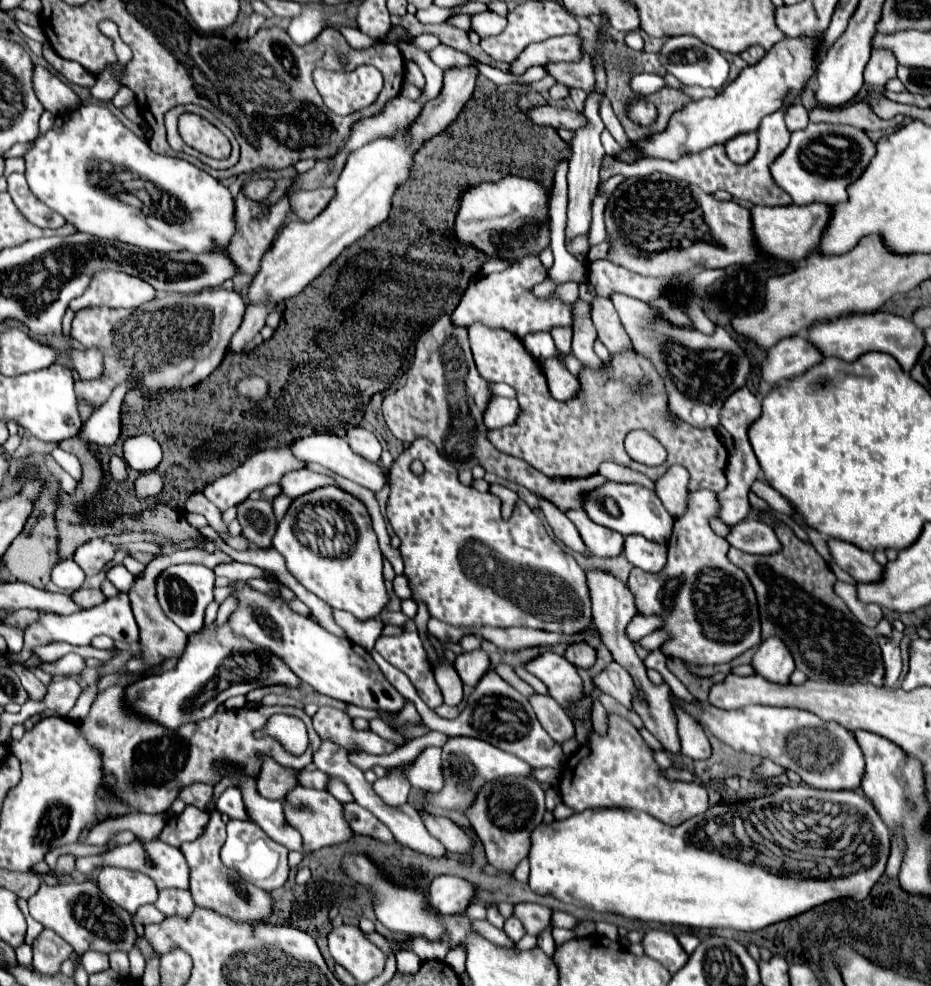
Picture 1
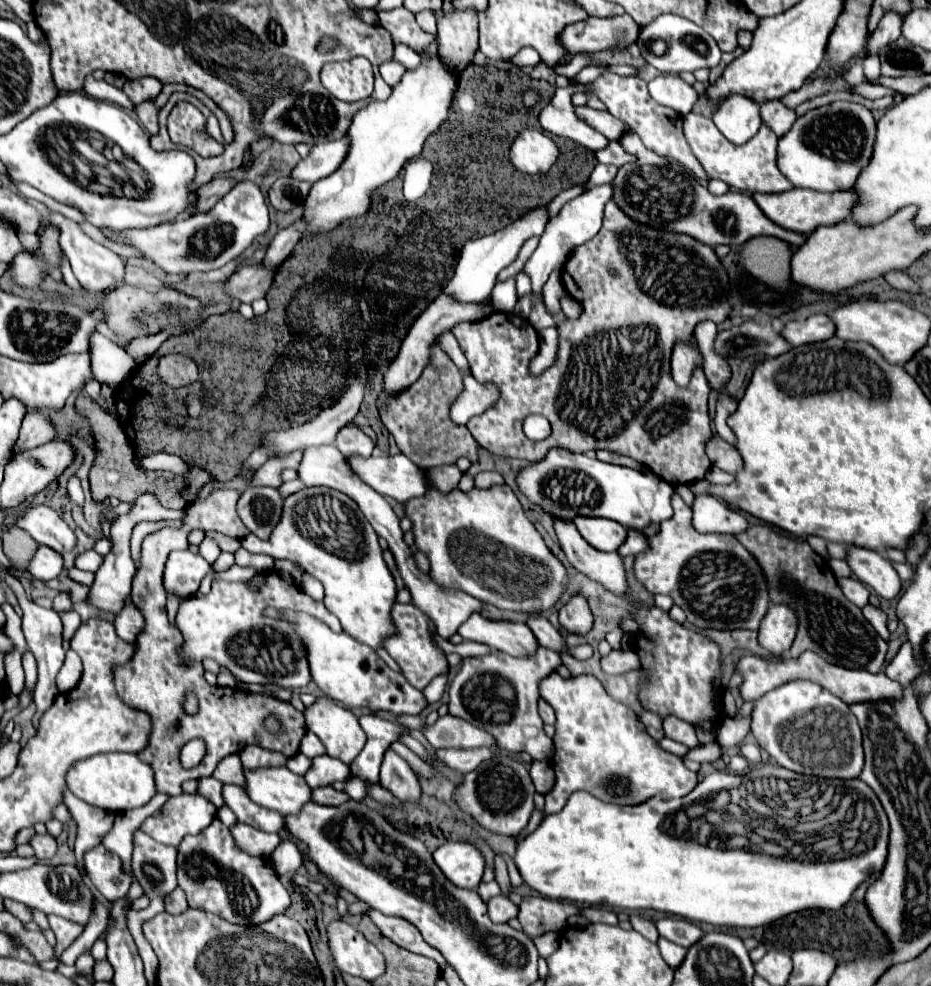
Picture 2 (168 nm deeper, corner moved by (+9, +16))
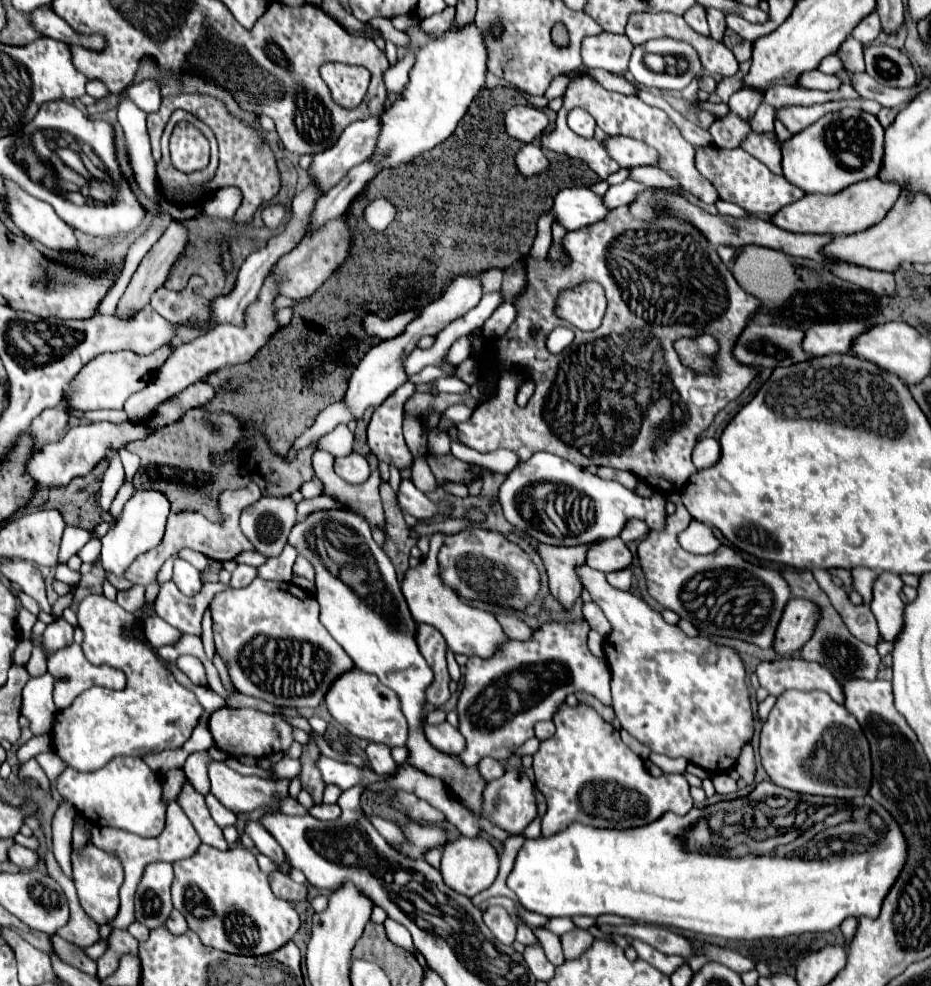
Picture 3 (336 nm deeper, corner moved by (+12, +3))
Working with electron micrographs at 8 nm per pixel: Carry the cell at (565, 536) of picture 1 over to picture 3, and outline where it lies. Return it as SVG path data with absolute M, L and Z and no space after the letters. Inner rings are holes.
M589 565L579 567L579 581L613 625L613 631L603 641L603 651L611 669L613 709L621 727L653 753L685 757L689 763L713 773L733 767L743 743L753 735L753 709L745 683L745 665L737 651L721 647L707 637L687 637L677 625L665 623L661 613L653 611L641 597L611 587L605 575L589 569Z

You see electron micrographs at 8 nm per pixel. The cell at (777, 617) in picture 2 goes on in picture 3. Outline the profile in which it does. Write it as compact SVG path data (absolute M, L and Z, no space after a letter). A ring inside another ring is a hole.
M789 599L775 631L773 651L779 657L791 657L811 637L817 619L819 619L819 609L815 609L811 601Z

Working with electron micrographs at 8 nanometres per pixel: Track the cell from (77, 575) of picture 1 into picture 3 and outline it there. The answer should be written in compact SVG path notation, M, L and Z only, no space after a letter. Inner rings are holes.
M3 561L1 573L19 585L27 595L31 595L39 603L41 611L51 615L52 606L47 603L45 595L45 579L37 567L33 567L29 561Z

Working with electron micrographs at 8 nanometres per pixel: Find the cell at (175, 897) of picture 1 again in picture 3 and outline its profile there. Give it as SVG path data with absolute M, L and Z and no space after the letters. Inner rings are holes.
M173 909L171 915L169 915L169 919L167 919L167 923L165 923L165 927L167 927L171 933L181 935L181 933L187 931L187 921L185 921L185 917L183 917L177 909Z

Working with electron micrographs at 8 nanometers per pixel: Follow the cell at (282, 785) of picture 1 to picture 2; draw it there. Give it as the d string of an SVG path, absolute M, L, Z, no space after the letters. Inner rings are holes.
M230 754L226 758L222 758L212 774L214 778L218 778L222 784L236 784L240 786L240 782L244 780L242 776L242 768L240 768L240 756L238 754Z

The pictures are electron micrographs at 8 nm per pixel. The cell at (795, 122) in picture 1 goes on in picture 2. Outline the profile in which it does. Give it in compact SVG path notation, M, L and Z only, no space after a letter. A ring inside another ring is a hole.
M770 100L770 102L764 102L762 104L762 122L778 136L782 138L790 126L794 124L796 120L796 112L786 108L780 100Z

